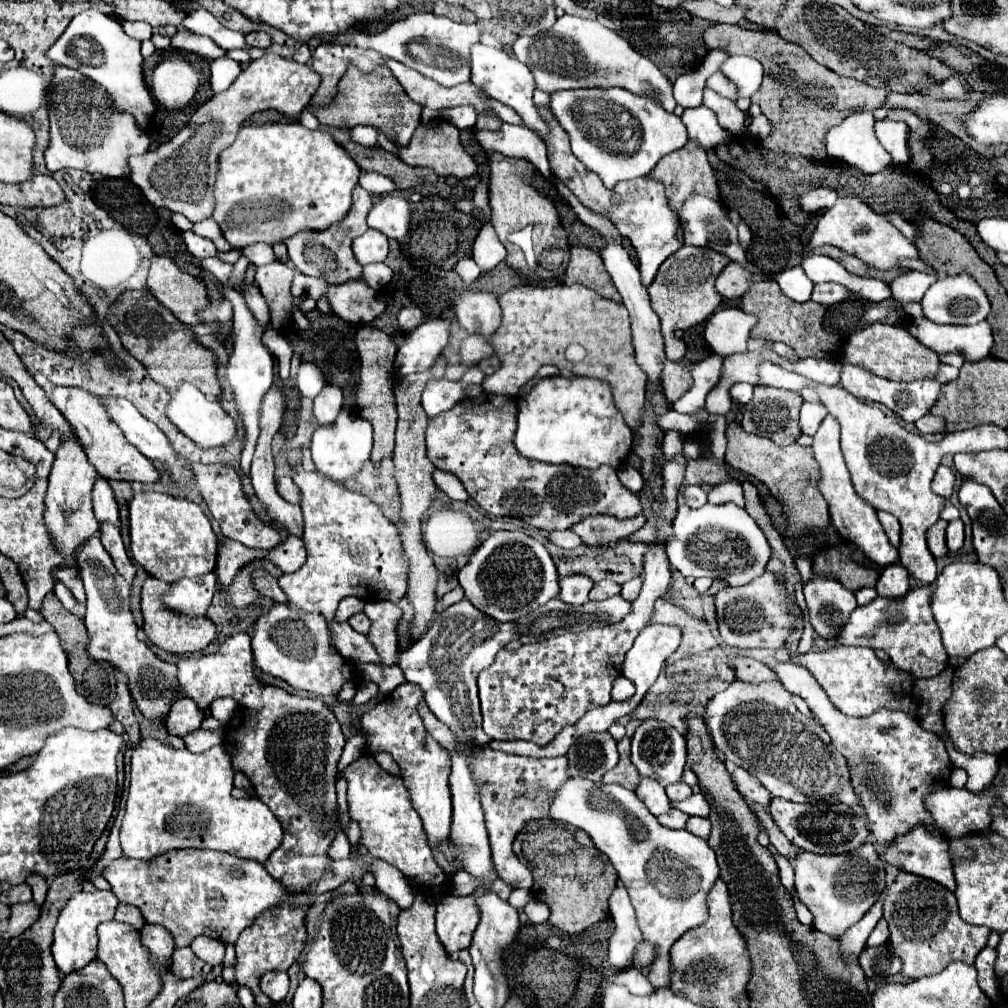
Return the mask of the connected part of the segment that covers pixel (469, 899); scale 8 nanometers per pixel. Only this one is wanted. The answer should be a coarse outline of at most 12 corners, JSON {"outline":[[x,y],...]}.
{"outline":[[475,896],[437,904],[437,938],[447,954],[469,948],[479,923]]}

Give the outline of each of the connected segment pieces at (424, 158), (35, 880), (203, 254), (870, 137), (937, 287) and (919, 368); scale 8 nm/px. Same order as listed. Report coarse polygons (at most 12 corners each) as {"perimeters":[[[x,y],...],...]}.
{"perimeters":[[[443,118],[419,126],[399,158],[437,176],[471,178],[477,164]],[[29,874],[25,882],[33,888],[33,898],[41,904],[47,882],[37,874]],[[191,230],[181,232],[187,250],[195,258],[217,254],[211,240]],[[855,112],[825,138],[829,158],[865,174],[893,160],[871,112]],[[967,274],[941,276],[921,300],[935,324],[987,318],[989,300]],[[871,324],[841,362],[895,382],[935,378],[941,360],[905,328]]]}

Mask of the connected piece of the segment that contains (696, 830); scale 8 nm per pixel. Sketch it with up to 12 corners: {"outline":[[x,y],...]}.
{"outline":[[689,816],[689,832],[709,838],[711,824],[707,818]]}

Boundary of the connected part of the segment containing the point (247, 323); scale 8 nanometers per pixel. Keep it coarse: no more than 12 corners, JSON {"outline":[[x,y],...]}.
{"outline":[[245,298],[233,304],[233,346],[225,378],[243,420],[241,472],[249,476],[261,402],[273,384],[263,326]]}

